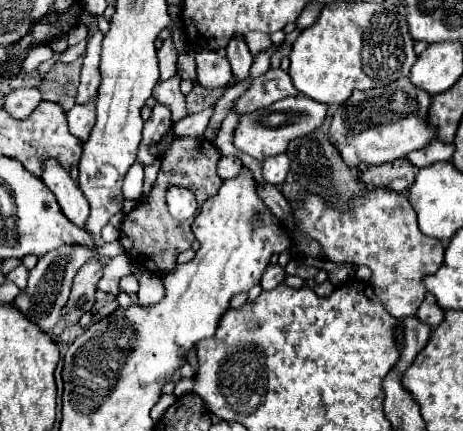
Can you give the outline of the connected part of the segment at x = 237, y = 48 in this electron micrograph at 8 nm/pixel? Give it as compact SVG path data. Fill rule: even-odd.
M237 38L237 40L229 42L229 46L227 46L227 60L231 62L235 82L243 82L243 80L249 78L253 56L251 56L251 52L249 52L249 48L247 48L243 38Z

